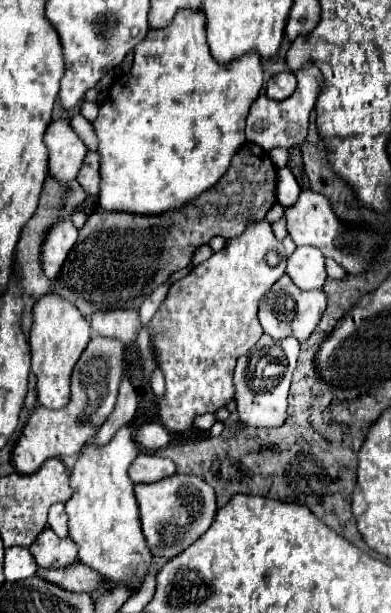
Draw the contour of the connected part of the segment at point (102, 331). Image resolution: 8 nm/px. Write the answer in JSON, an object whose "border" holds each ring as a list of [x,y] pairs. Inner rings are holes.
{"border":[[[113,310],[113,312],[95,312],[91,316],[91,330],[97,336],[115,338],[123,344],[131,344],[137,340],[141,330],[139,312],[137,310]]]}

